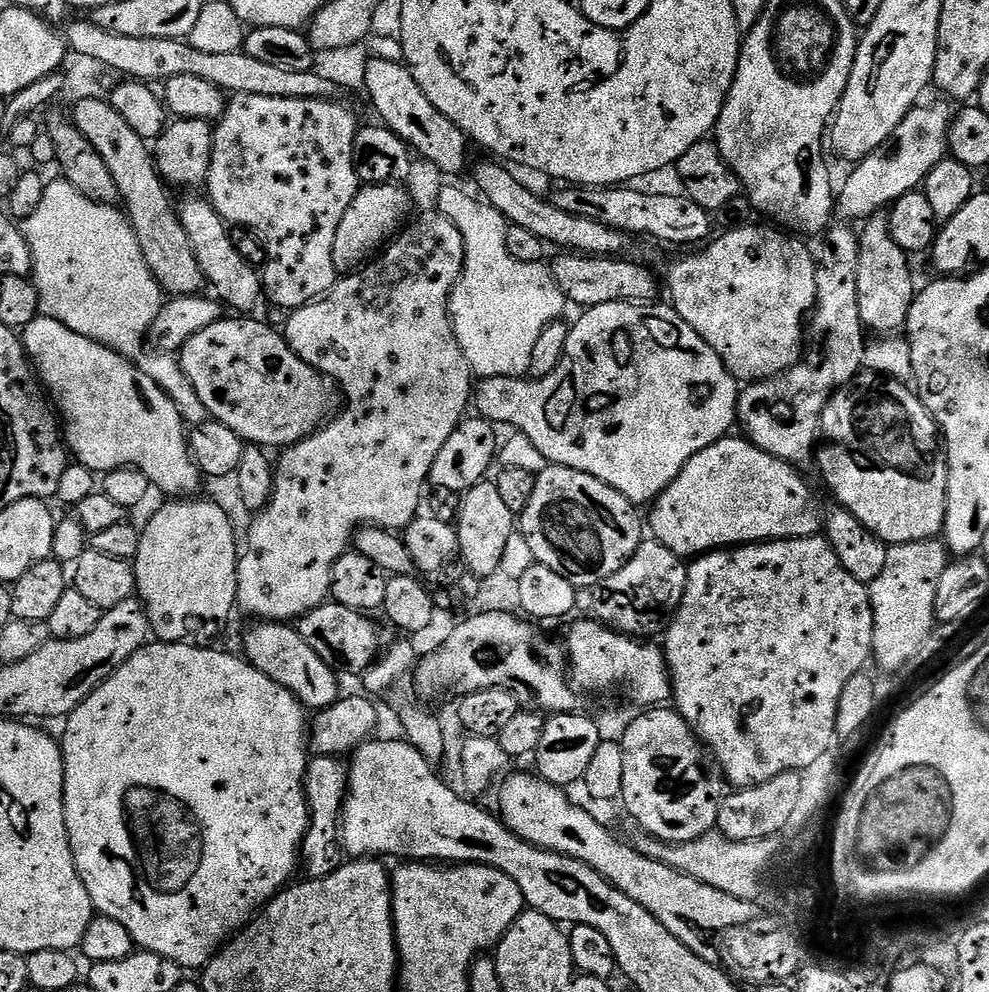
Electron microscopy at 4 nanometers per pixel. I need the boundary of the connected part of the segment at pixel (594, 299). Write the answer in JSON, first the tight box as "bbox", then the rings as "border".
{"bbox":[551,254,656,310],"border":[[[560,254],[556,261],[551,261],[552,277],[558,282],[558,290],[562,290],[565,301],[569,305],[577,304],[580,310],[606,306],[610,302],[622,302],[623,304],[651,305],[656,296],[656,276],[644,264],[635,264],[625,258],[613,258],[611,256],[589,256],[587,254]]]}

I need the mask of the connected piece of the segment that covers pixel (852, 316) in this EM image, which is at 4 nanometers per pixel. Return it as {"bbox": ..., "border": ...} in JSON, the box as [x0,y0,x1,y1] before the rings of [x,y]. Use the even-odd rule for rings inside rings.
{"bbox":[736,226,866,466],"border":[[[832,226],[827,229],[826,235],[823,237],[824,249],[818,252],[818,259],[816,261],[816,307],[812,309],[810,313],[810,323],[806,328],[806,351],[803,353],[802,359],[799,364],[795,364],[790,370],[783,372],[781,376],[774,376],[770,380],[757,380],[749,383],[747,387],[741,391],[740,404],[736,407],[736,415],[738,417],[739,427],[744,427],[746,431],[747,439],[752,443],[757,444],[762,450],[766,450],[766,454],[770,454],[774,458],[782,458],[786,463],[793,466],[805,466],[804,464],[813,463],[814,453],[818,448],[818,437],[820,436],[820,419],[824,413],[824,407],[828,404],[829,398],[839,388],[843,388],[851,380],[856,379],[861,375],[864,368],[864,349],[866,347],[866,329],[862,318],[860,317],[860,311],[858,310],[858,254],[860,253],[860,238],[857,229],[852,226],[840,226],[844,228],[836,228]]]}

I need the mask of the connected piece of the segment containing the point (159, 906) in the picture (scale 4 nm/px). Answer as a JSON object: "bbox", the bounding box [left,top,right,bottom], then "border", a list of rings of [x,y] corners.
{"bbox":[62,642,310,970],"border":[[[149,642],[149,643],[147,643],[147,644],[145,644],[145,645],[144,645],[144,647],[143,647],[143,648],[140,648],[140,649],[138,649],[138,651],[136,651],[136,652],[135,652],[135,653],[134,653],[134,655],[133,655],[133,656],[131,656],[131,658],[129,658],[129,659],[128,659],[128,660],[127,660],[127,661],[126,661],[126,662],[122,662],[122,666],[118,666],[118,670],[114,670],[114,674],[110,674],[110,678],[106,678],[106,679],[105,679],[105,680],[103,680],[103,681],[102,681],[102,683],[101,683],[101,684],[100,684],[100,685],[98,685],[98,687],[96,687],[96,688],[95,688],[95,690],[94,690],[94,691],[92,691],[92,693],[90,693],[90,695],[89,695],[89,696],[87,696],[87,697],[86,697],[86,699],[85,699],[85,700],[83,700],[83,701],[82,701],[82,703],[81,703],[81,704],[79,704],[79,706],[77,706],[77,708],[76,708],[76,709],[74,709],[74,711],[73,711],[73,712],[71,712],[71,713],[70,713],[70,715],[69,715],[69,716],[68,716],[68,717],[67,717],[67,718],[66,718],[66,719],[65,719],[65,720],[64,720],[64,721],[63,721],[63,724],[64,724],[64,740],[63,740],[63,736],[62,736],[62,747],[63,747],[63,749],[64,749],[64,813],[65,813],[65,814],[66,814],[66,830],[67,830],[67,831],[68,831],[68,837],[69,837],[69,838],[70,838],[70,850],[71,850],[71,851],[72,851],[72,853],[73,853],[73,854],[74,854],[74,862],[75,862],[75,863],[76,863],[76,869],[77,869],[77,870],[78,870],[78,874],[79,874],[79,875],[80,875],[80,877],[81,877],[81,878],[82,878],[82,882],[83,882],[83,883],[84,883],[84,885],[85,885],[85,886],[86,886],[86,894],[90,894],[90,898],[91,898],[91,899],[92,899],[92,906],[93,906],[93,909],[95,909],[95,911],[96,911],[96,912],[97,912],[97,913],[99,913],[99,915],[101,915],[101,916],[105,916],[105,917],[106,917],[106,918],[114,918],[114,922],[122,922],[122,926],[126,926],[126,930],[130,930],[130,938],[131,938],[131,939],[132,939],[132,943],[133,943],[133,945],[135,945],[135,947],[136,947],[136,948],[137,948],[137,949],[140,949],[140,950],[143,950],[143,951],[146,951],[146,952],[153,952],[153,953],[154,953],[154,954],[162,954],[162,958],[170,958],[170,959],[171,959],[171,960],[173,960],[173,961],[174,961],[174,962],[178,962],[178,963],[179,963],[179,964],[180,964],[180,967],[181,967],[181,968],[183,968],[183,969],[185,969],[185,970],[191,970],[191,968],[196,968],[196,970],[200,970],[200,969],[203,969],[203,967],[204,967],[204,965],[206,965],[206,964],[209,964],[209,963],[210,963],[210,962],[211,962],[211,960],[212,960],[212,957],[213,957],[213,956],[215,956],[215,955],[216,955],[216,953],[217,953],[217,952],[219,952],[219,951],[220,951],[220,949],[221,949],[221,948],[223,948],[223,947],[224,947],[224,945],[225,945],[225,944],[227,944],[227,943],[228,943],[228,941],[229,941],[229,940],[231,940],[231,939],[233,939],[233,937],[235,937],[235,936],[236,936],[236,935],[237,935],[237,933],[239,933],[239,932],[240,932],[240,931],[241,931],[241,929],[243,929],[243,928],[244,928],[244,927],[245,927],[245,925],[247,925],[247,924],[248,924],[248,923],[249,923],[249,921],[251,921],[251,920],[252,920],[252,919],[253,919],[253,917],[255,917],[255,916],[256,916],[256,915],[257,915],[257,913],[259,913],[259,912],[260,912],[260,911],[261,911],[261,909],[263,909],[263,907],[264,907],[264,905],[265,905],[265,904],[267,904],[267,903],[268,903],[268,901],[269,901],[269,900],[271,900],[271,899],[272,899],[272,897],[273,897],[273,896],[277,896],[277,894],[279,894],[279,893],[280,893],[280,892],[282,892],[282,891],[284,891],[284,889],[285,889],[285,887],[286,887],[286,885],[287,885],[287,884],[288,884],[288,883],[289,883],[289,881],[291,881],[291,880],[292,880],[292,879],[293,879],[293,877],[292,877],[292,878],[291,878],[291,876],[292,876],[292,875],[294,875],[294,874],[295,874],[295,872],[298,872],[298,865],[299,865],[299,864],[300,864],[300,863],[301,863],[301,858],[300,858],[300,848],[301,848],[301,847],[302,847],[302,845],[304,845],[304,835],[306,835],[306,833],[307,833],[307,832],[308,832],[308,817],[309,817],[309,814],[308,814],[308,799],[307,799],[307,798],[306,798],[306,794],[305,794],[305,793],[304,793],[304,779],[305,779],[305,778],[306,778],[306,774],[307,774],[307,773],[308,773],[308,762],[309,762],[309,759],[310,759],[310,716],[309,716],[309,713],[308,713],[308,712],[307,712],[307,711],[306,711],[306,709],[305,709],[305,707],[304,707],[304,705],[303,705],[303,704],[301,704],[301,703],[300,703],[300,701],[299,701],[299,700],[297,700],[297,698],[296,698],[296,696],[295,696],[295,695],[294,695],[294,694],[293,694],[293,693],[292,693],[292,692],[291,692],[291,691],[290,691],[290,690],[286,690],[286,689],[285,689],[285,688],[283,688],[283,687],[282,687],[282,686],[278,686],[278,682],[274,682],[274,678],[270,678],[270,677],[269,677],[269,676],[267,676],[267,675],[266,675],[266,674],[262,674],[262,670],[258,670],[258,669],[257,669],[257,668],[256,668],[256,667],[255,667],[255,666],[254,666],[254,665],[252,665],[252,664],[249,664],[249,663],[248,663],[248,661],[247,661],[247,659],[245,659],[245,657],[244,657],[244,656],[243,656],[243,655],[240,655],[240,654],[237,654],[237,656],[235,656],[235,654],[234,654],[234,653],[232,653],[232,652],[219,652],[219,650],[218,650],[218,649],[216,649],[216,648],[212,648],[212,647],[216,647],[216,646],[201,646],[201,645],[199,645],[199,644],[165,644],[165,643],[163,643],[163,642]]]}

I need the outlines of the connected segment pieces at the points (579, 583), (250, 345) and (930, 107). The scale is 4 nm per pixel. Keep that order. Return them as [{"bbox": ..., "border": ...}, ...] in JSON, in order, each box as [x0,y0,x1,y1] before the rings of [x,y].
[{"bbox":[518,464,646,589],"border":[[[553,464],[539,469],[530,506],[519,513],[518,532],[526,538],[530,550],[534,550],[537,564],[550,566],[550,570],[562,574],[562,578],[569,580],[577,589],[596,588],[606,578],[610,578],[610,574],[622,570],[622,566],[626,566],[628,559],[638,550],[641,540],[645,539],[646,528],[642,516],[636,512],[639,512],[637,505],[606,482],[582,470]]]},{"bbox":[178,318,334,450],"border":[[[225,318],[198,330],[186,346],[182,346],[178,359],[190,386],[202,398],[209,417],[217,420],[222,426],[234,430],[240,439],[252,446],[263,446],[265,449],[283,450],[289,444],[296,444],[311,436],[317,428],[329,419],[332,408],[334,385],[321,369],[306,361],[284,341],[283,335],[268,324],[256,318]]]},{"bbox":[834,103,953,222],"border":[[[944,103],[945,105],[926,104],[911,108],[906,118],[902,118],[902,122],[894,130],[894,134],[890,134],[884,144],[878,146],[868,157],[857,163],[851,169],[853,172],[845,178],[844,185],[841,188],[839,185],[838,195],[834,200],[834,212],[839,219],[840,216],[844,219],[841,221],[863,222],[869,216],[883,213],[895,200],[902,198],[902,194],[917,191],[930,174],[930,170],[934,170],[934,166],[938,166],[938,162],[942,162],[949,155],[948,128],[952,124],[953,109],[948,109],[947,103]]]}]

